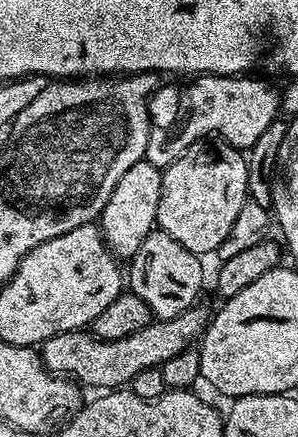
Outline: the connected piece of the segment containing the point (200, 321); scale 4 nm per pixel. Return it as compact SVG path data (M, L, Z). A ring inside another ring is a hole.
M194 305L179 317L148 323L146 327L139 329L139 333L120 338L119 341L99 339L85 329L59 333L40 344L41 363L46 371L66 376L82 388L121 389L132 384L134 377L145 369L159 369L167 361L171 361L171 357L190 350L204 335L210 318L210 312L205 312L201 305Z

